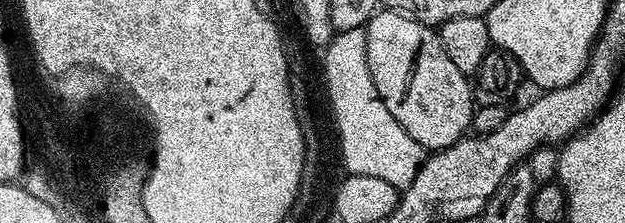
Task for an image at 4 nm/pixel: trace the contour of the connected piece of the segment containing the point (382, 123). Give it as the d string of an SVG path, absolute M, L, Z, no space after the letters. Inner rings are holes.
M365 26L337 32L329 45L324 47L323 54L325 54L325 58L323 64L321 64L321 74L329 74L329 81L327 82L331 82L333 102L335 102L339 126L341 126L341 132L343 132L345 154L347 154L349 166L357 172L373 174L373 177L385 180L398 190L409 187L411 181L418 175L418 170L425 161L427 152L417 140L412 140L411 136L407 135L403 126L395 120L395 116L391 115L387 106L383 104L371 75L368 75L368 70L365 70L368 66L367 60L363 60L363 56L367 55Z

